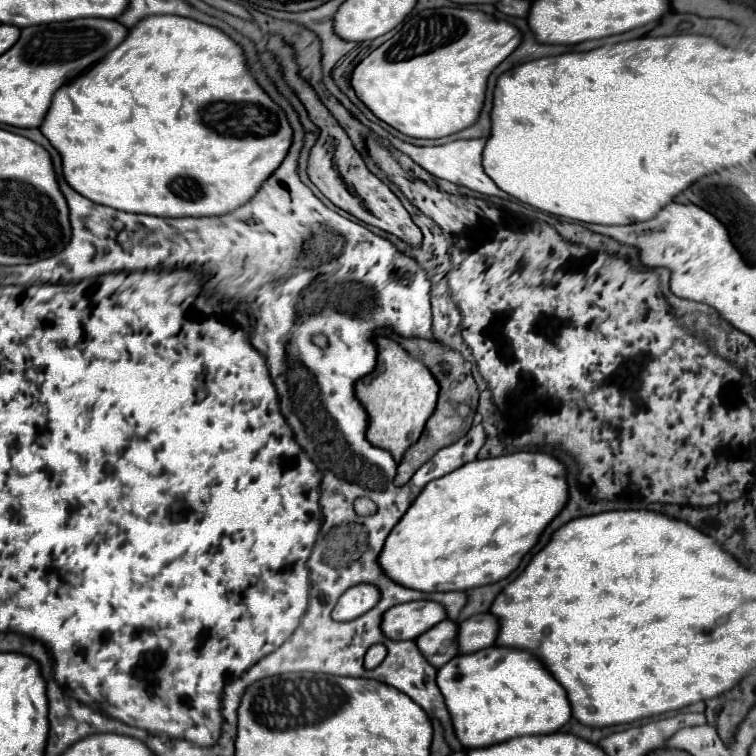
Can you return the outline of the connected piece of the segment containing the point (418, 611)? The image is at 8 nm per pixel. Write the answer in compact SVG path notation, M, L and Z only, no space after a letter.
M406 602L384 612L380 630L390 640L416 640L426 628L432 628L446 618L444 606L438 602Z

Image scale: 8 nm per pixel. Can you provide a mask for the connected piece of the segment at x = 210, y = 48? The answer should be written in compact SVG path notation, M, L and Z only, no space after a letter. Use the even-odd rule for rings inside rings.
M168 14L146 16L146 18L138 20L128 30L126 40L118 48L114 48L114 52L108 52L88 72L84 72L70 84L64 84L62 88L58 88L52 98L50 110L40 126L40 132L60 152L64 178L78 194L82 194L88 200L94 200L96 204L110 206L116 210L136 212L136 214L154 214L154 216L162 216L162 218L220 216L220 214L232 212L234 208L240 208L242 204L246 204L246 200L250 200L250 196L254 196L254 192L258 192L258 188L262 186L262 180L266 180L266 176L270 176L270 172L274 172L274 168L278 168L278 164L282 164L282 160L290 148L290 142L292 142L292 128L290 128L284 112L270 100L270 96L252 78L252 74L246 66L242 48L230 36L226 36L222 30L218 30L214 26L206 26L206 24L200 24L190 18L168 16ZM216 102L226 102L232 106L212 110L216 106Z

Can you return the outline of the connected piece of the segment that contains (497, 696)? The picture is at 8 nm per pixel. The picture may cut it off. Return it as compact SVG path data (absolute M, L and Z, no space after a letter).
M490 646L472 654L454 656L454 660L446 662L438 670L438 686L452 716L456 738L466 748L484 748L518 736L552 734L562 730L564 724L568 724L572 718L564 688L558 684L558 680L554 680L554 676L550 676L550 672L546 672L544 664L540 664L540 660L526 650Z

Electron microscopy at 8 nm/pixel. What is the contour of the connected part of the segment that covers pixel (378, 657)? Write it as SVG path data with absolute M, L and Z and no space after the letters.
M374 644L374 646L366 652L366 656L364 656L364 666L366 666L368 670L372 670L372 668L376 668L378 664L382 664L384 656L386 656L386 648L384 648L382 644Z

